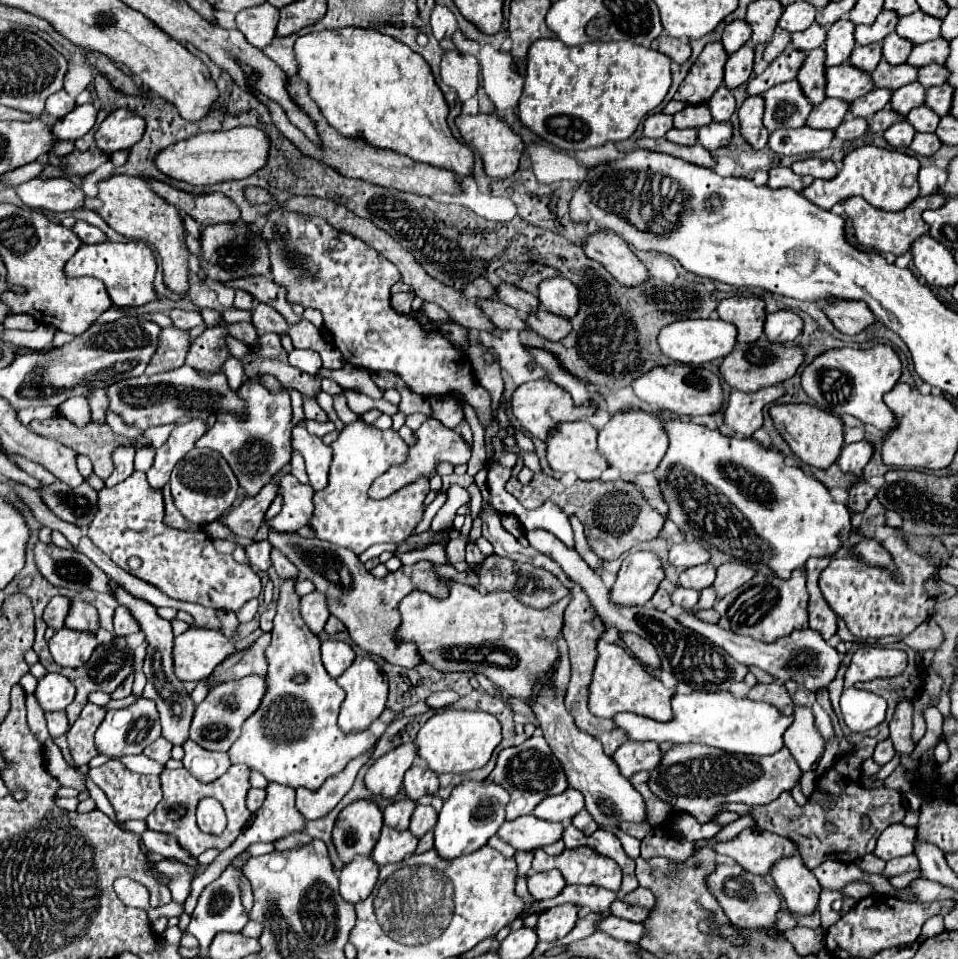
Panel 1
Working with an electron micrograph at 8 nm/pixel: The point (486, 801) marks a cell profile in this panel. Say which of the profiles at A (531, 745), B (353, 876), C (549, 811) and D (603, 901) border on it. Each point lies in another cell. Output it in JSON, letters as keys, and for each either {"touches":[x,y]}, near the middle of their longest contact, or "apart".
{"A":{"touches":[504,789]},"B":"apart","C":"apart","D":"apart"}

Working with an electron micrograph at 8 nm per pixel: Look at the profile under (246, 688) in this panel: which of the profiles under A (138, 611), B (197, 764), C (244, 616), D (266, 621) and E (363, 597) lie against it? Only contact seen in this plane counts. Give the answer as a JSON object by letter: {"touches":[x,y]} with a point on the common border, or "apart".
{"A":{"touches":[191,722]},"B":{"touches":[204,747]},"C":"apart","D":"apart","E":"apart"}

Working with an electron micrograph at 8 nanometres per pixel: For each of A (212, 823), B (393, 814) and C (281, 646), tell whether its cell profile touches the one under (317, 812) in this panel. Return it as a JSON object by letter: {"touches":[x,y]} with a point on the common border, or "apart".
{"A":"apart","B":"apart","C":{"touches":[334,774]}}

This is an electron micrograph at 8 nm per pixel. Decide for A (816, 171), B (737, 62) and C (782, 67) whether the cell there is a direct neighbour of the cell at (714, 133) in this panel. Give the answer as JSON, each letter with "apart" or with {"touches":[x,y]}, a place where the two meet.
{"A":"apart","B":"apart","C":"apart"}

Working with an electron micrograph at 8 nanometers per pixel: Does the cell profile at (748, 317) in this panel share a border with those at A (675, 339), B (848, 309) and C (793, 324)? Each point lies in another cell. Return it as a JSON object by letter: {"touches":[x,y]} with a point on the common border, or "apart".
{"A":{"touches":[733,324]},"B":"apart","C":{"touches":[764,324]}}

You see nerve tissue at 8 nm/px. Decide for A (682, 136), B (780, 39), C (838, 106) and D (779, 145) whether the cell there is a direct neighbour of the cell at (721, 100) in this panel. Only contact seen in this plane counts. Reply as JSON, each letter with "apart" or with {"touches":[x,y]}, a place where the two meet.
{"A":"apart","B":"apart","C":"apart","D":"apart"}

